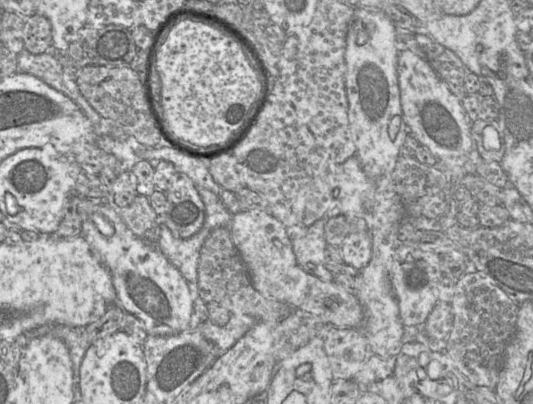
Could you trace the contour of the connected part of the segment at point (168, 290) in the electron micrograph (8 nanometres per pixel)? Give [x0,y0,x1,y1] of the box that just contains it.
[79,199,194,336]

